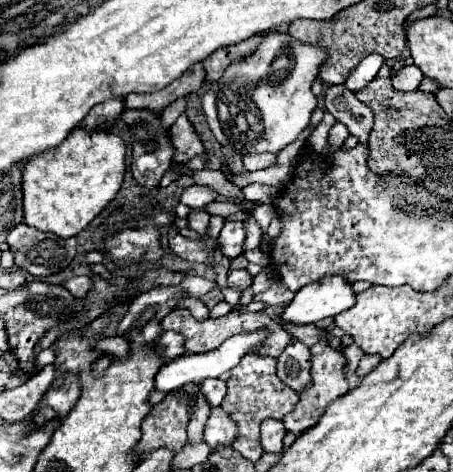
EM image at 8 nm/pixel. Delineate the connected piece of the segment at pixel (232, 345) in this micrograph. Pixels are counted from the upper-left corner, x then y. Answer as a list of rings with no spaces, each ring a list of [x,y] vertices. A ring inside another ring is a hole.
[[[258,330],[258,332],[244,332],[244,334],[238,334],[238,336],[232,336],[228,338],[220,348],[212,350],[212,352],[206,352],[206,354],[186,354],[186,356],[180,356],[172,362],[166,362],[158,376],[156,376],[156,390],[162,390],[162,392],[172,392],[172,390],[180,390],[184,384],[192,382],[192,384],[200,384],[202,380],[206,378],[218,378],[220,374],[232,370],[240,358],[248,352],[252,352],[264,338],[266,338],[266,330]]]

